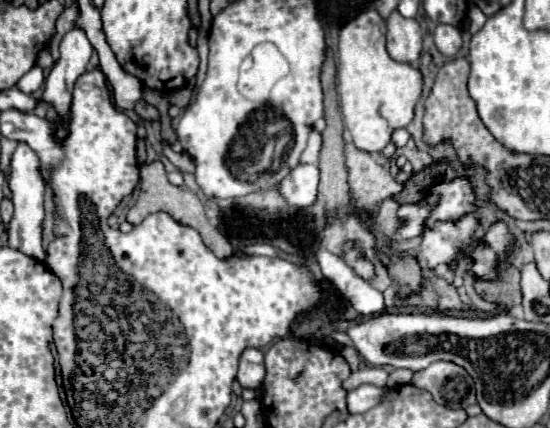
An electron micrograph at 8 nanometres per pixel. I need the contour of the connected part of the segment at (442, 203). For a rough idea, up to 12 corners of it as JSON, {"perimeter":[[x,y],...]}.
{"perimeter":[[464,177],[436,183],[422,199],[434,205],[426,227],[476,211]]}

